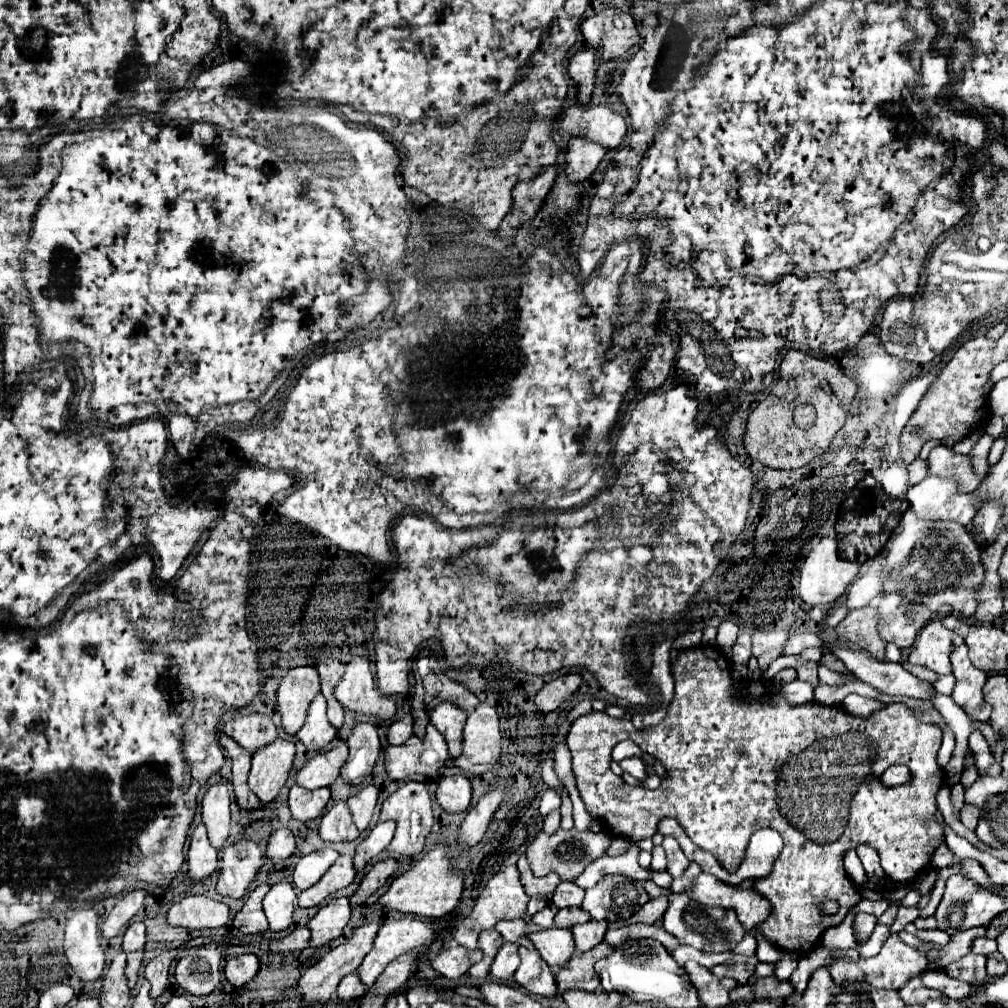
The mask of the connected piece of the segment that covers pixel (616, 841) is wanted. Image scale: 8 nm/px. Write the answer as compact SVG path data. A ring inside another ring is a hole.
M615 836L609 846L609 850L607 850L607 854L609 856L619 856L619 852L626 852L629 847L629 840L623 838L623 836Z

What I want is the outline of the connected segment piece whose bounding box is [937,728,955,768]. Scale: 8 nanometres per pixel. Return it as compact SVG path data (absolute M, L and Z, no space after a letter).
M947 728L945 730L945 736L943 736L943 744L941 744L941 750L939 750L939 766L945 768L947 762L951 760L951 754L953 754L953 748L955 748L955 738L953 738L953 732Z

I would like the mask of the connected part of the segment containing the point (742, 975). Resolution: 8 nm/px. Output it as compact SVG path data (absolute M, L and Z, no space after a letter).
M735 954L735 960L729 960L727 964L715 966L715 968L711 968L711 972L715 976L729 976L729 978L735 978L739 984L747 984L749 976L755 974L755 966L757 964L759 962L755 958L747 958L747 956Z

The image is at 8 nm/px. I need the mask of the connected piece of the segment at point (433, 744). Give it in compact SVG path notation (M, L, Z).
M433 724L427 726L425 738L411 736L401 746L389 746L385 754L385 768L393 782L405 780L413 774L435 776L449 760L447 742Z

